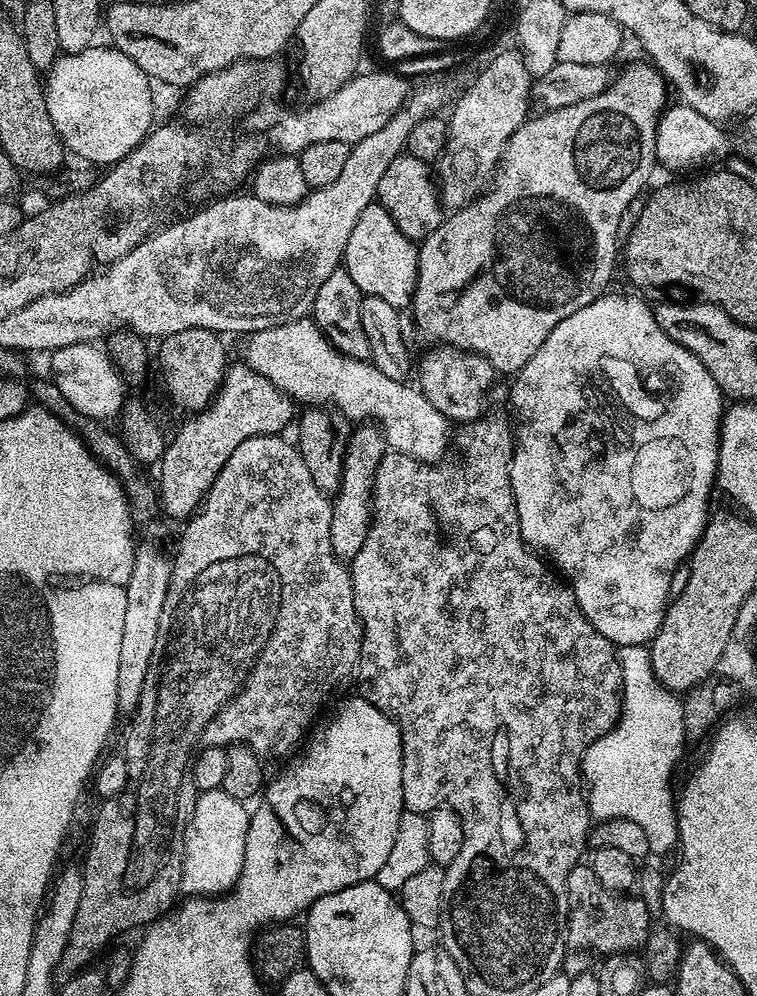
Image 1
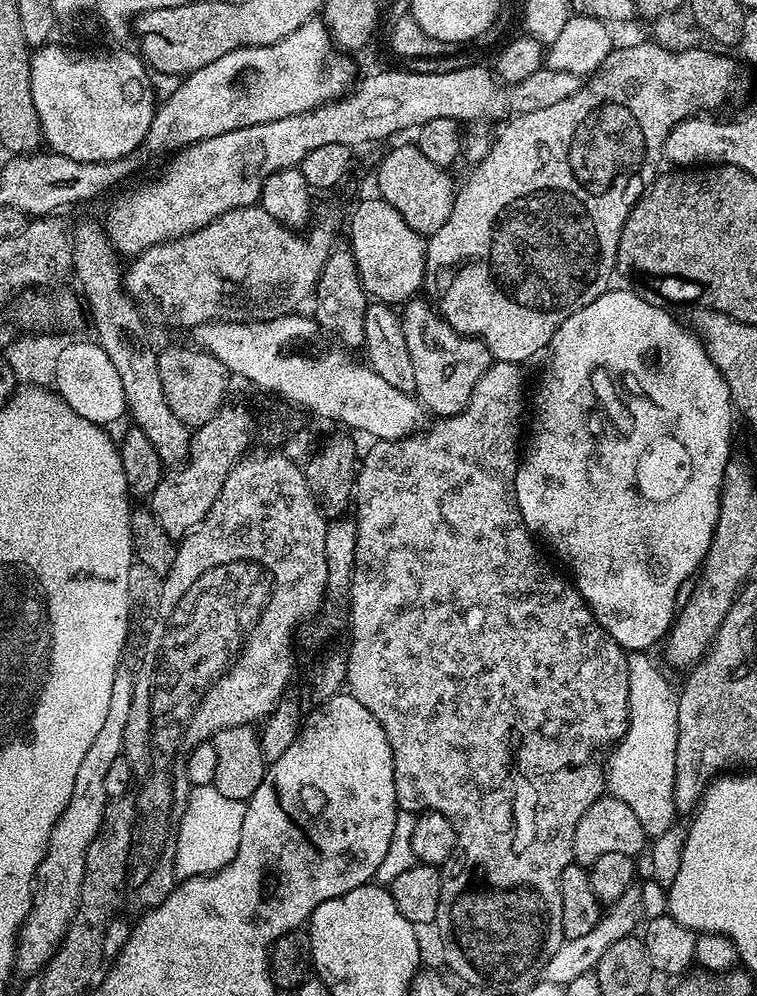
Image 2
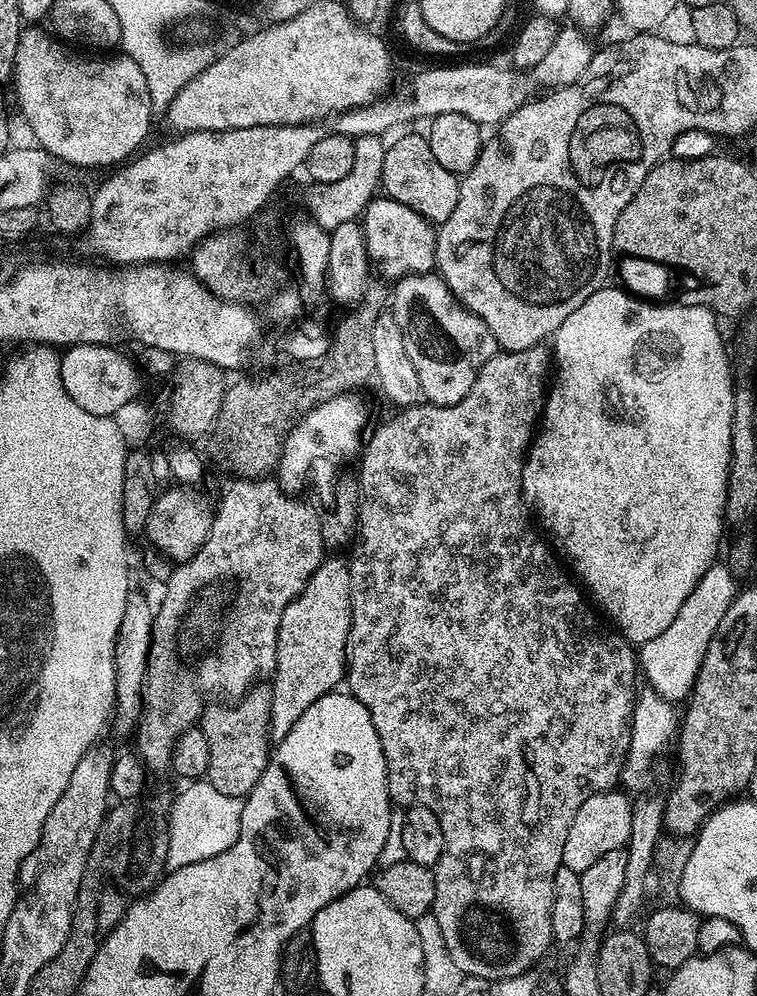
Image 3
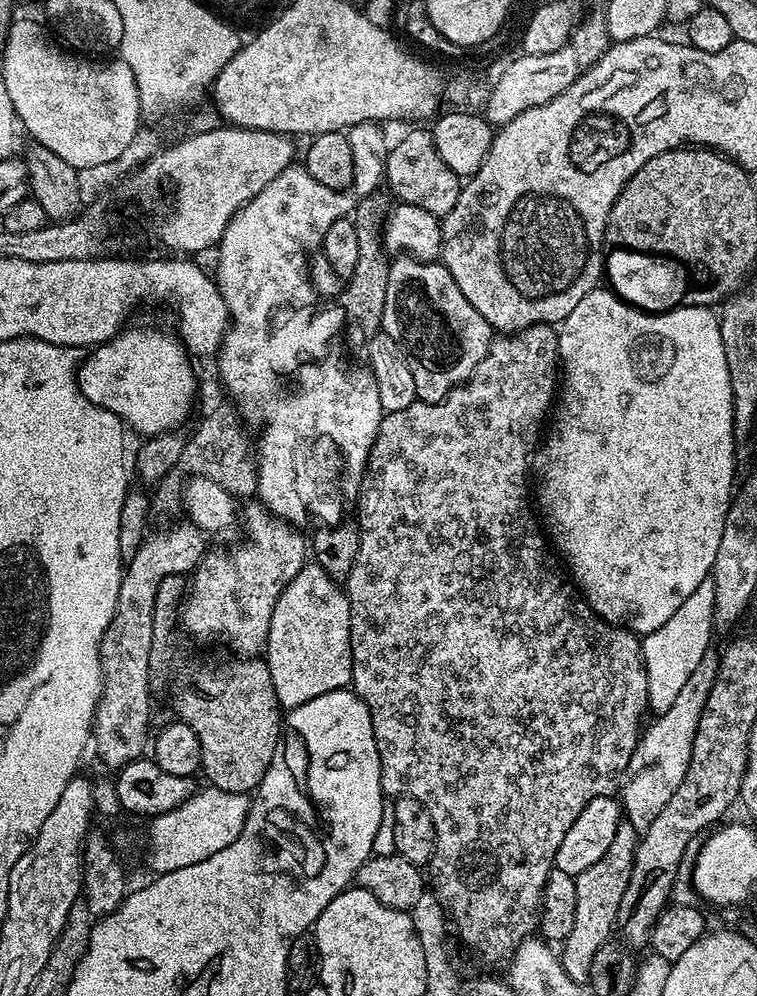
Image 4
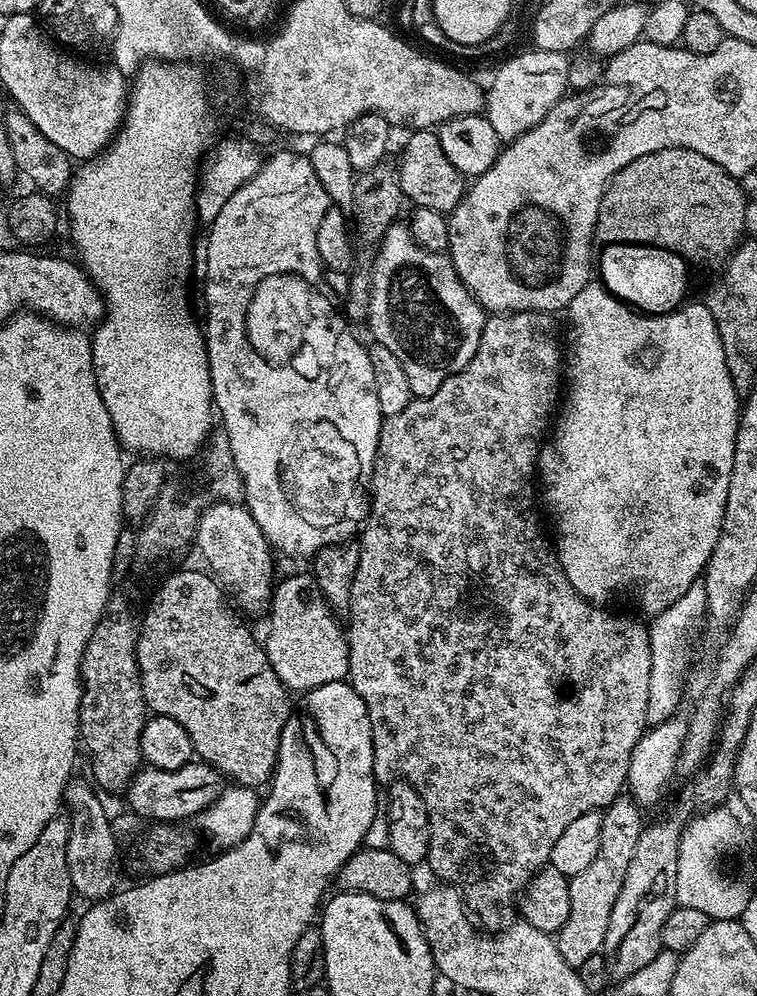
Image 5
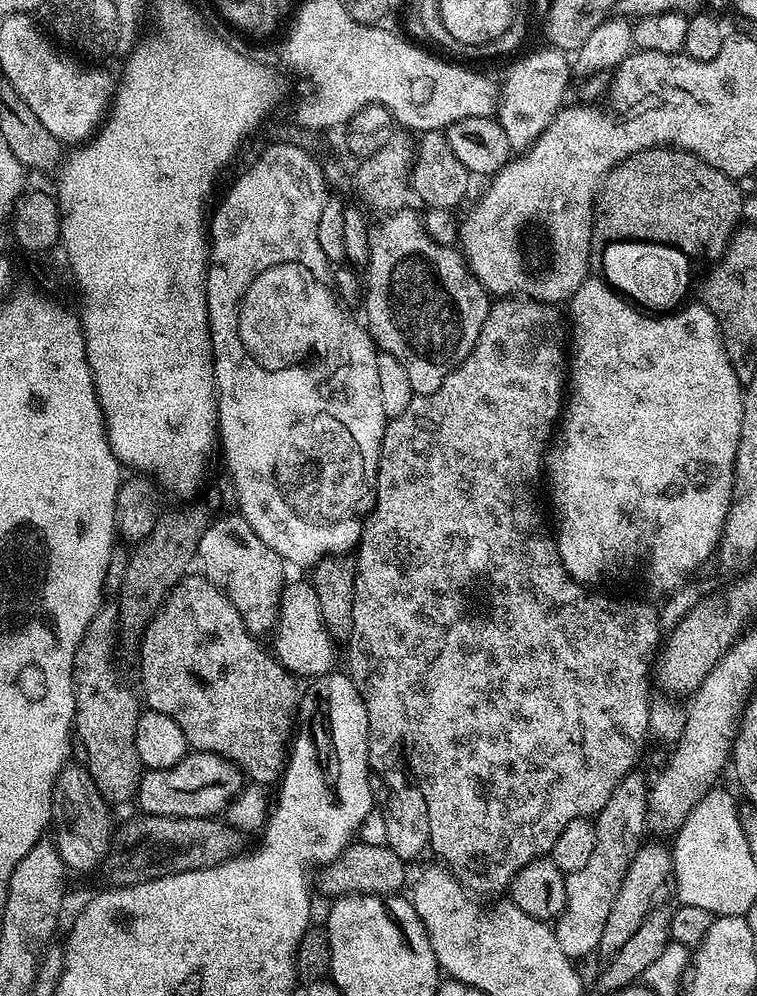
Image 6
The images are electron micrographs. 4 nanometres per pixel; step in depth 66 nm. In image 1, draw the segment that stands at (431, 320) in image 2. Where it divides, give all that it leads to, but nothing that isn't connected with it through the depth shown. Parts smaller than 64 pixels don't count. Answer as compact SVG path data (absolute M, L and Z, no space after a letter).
M432 346L424 357L418 360L418 387L424 396L434 402L434 408L444 415L449 422L463 426L481 419L484 408L484 395L492 384L494 369L485 358L476 352L467 352L451 346Z

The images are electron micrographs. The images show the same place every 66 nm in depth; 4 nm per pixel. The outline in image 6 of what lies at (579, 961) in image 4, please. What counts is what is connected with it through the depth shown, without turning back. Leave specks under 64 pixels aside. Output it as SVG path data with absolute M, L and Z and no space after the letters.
M633 770L614 786L610 794L610 802L602 806L602 810L594 817L594 829L596 841L594 842L594 854L590 854L590 862L582 866L582 870L574 870L565 875L566 882L566 904L561 910L558 919L554 924L554 931L558 938L558 946L562 946L562 954L573 958L585 958L593 955L599 946L599 939L602 935L602 928L606 925L606 918L609 917L610 906L622 887L622 880L626 877L627 868L630 866L635 854L639 851L642 841L646 836L646 825L648 822L648 790L649 781L639 776L639 771Z

